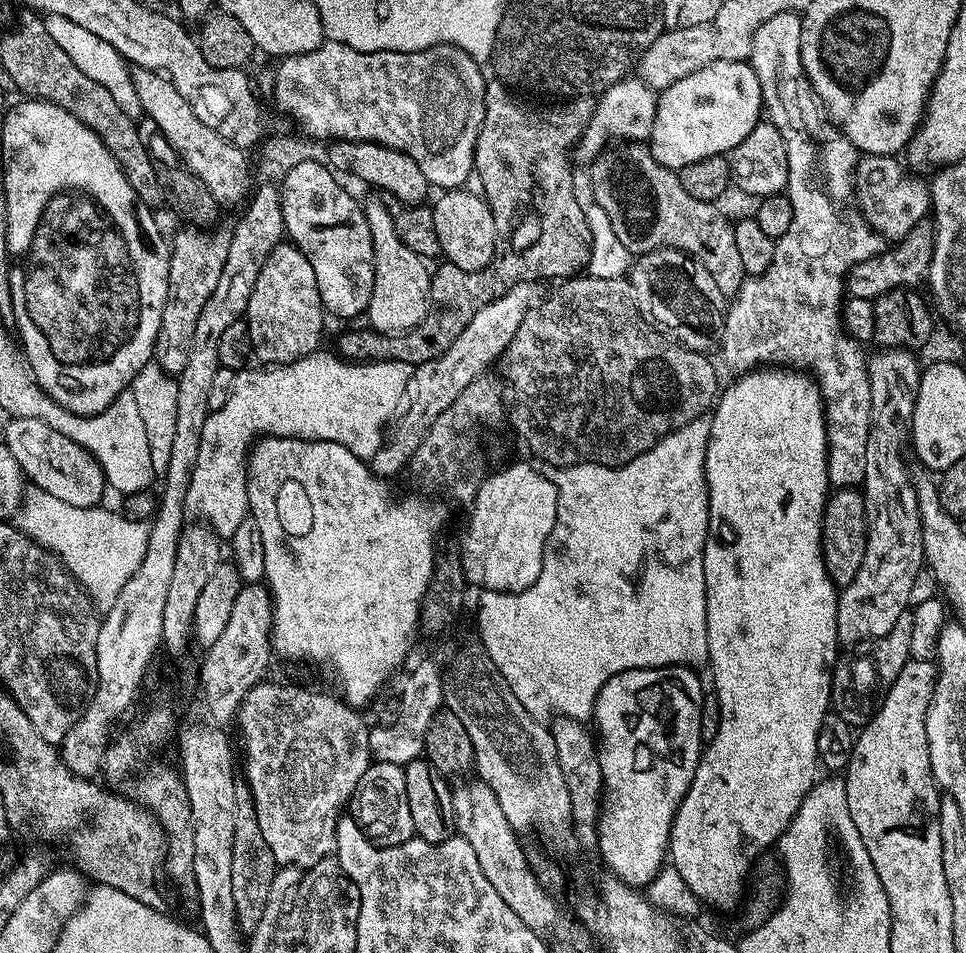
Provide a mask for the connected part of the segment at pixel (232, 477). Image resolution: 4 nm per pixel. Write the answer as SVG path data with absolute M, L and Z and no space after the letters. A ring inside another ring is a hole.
M317 350L289 364L245 367L236 372L226 406L209 411L198 442L198 458L190 474L184 506L189 517L203 522L221 538L231 538L234 530L249 519L248 511L248 454L257 438L293 436L296 440L325 440L338 442L358 459L371 461L372 455L384 442L386 425L396 412L406 390L409 365L387 360L377 364L349 362L339 355Z

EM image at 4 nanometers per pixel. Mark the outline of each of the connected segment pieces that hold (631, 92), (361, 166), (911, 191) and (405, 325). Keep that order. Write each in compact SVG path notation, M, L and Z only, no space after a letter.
M625 78L601 92L596 109L574 149L574 156L588 166L613 142L644 142L651 137L656 117L657 93L639 78Z
M332 140L329 145L326 160L337 173L349 172L362 183L381 188L384 194L398 198L404 204L424 204L429 199L430 185L426 174L422 174L422 166L405 152L385 144L375 144L372 140Z
M861 155L856 162L854 173L854 200L868 224L876 235L888 242L904 239L914 226L925 223L932 206L932 193L929 185L924 184L903 163L899 164L896 156Z
M364 200L362 207L366 226L370 226L370 234L374 242L374 290L370 290L370 302L366 313L367 327L376 332L399 334L409 332L414 326L418 326L428 317L432 307L432 278L430 268L427 268L425 257L419 256L402 238L398 238L398 232L394 226L394 218L390 214L387 203L381 200Z

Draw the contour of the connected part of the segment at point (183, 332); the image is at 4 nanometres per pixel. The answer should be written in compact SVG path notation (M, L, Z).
M184 226L176 237L170 240L170 255L168 257L168 289L166 302L162 306L162 322L158 326L156 339L155 363L162 366L162 370L179 374L186 366L186 358L190 358L190 346L194 342L194 326L198 326L198 314L202 314L202 306L218 286L218 274L222 274L222 266L226 266L226 254L230 251L231 231L207 232L204 226Z

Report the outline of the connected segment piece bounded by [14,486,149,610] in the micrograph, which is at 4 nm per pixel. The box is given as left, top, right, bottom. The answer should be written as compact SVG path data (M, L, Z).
M35 486L25 491L14 523L22 534L60 557L100 610L115 602L122 586L126 586L134 570L142 566L142 558L146 558L149 525L145 521L127 520L119 511L107 512L104 506L70 506L70 502L61 502L54 494L46 494L46 490Z

